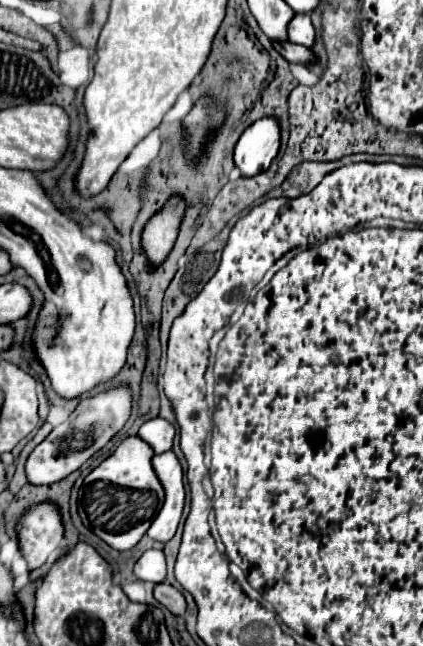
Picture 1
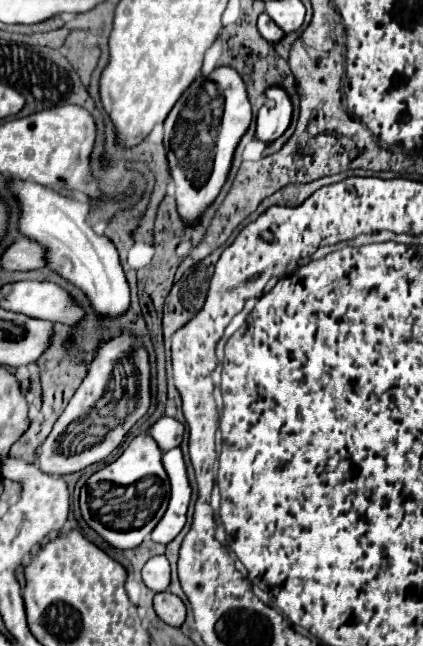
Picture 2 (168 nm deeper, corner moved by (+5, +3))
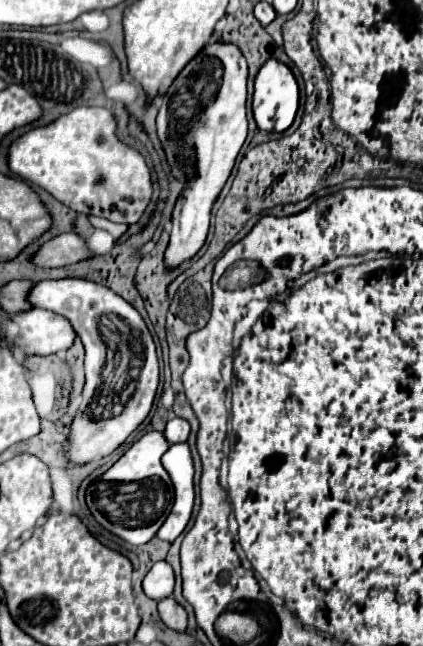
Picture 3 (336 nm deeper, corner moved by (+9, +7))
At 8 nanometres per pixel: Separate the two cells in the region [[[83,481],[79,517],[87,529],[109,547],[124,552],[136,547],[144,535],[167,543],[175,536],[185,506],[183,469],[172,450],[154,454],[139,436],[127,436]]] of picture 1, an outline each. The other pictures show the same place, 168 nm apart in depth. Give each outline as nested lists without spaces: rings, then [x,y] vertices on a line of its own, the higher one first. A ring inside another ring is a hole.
[[[127,436],[115,447],[109,457],[103,459],[83,481],[79,498],[79,517],[87,529],[109,547],[124,552],[136,547],[147,534],[151,522],[164,503],[164,487],[161,487],[153,471],[153,449],[139,436]]]
[[[172,450],[154,454],[151,463],[161,487],[164,487],[164,503],[155,515],[147,535],[154,541],[167,543],[175,536],[185,506],[183,469]]]

